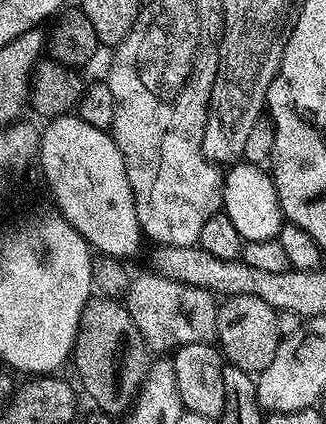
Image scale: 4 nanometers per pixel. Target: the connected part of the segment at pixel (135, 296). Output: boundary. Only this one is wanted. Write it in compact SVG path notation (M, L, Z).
M153 271L142 273L139 277L138 274L131 276L124 304L128 315L132 315L132 323L136 323L136 331L140 331L146 348L151 354L166 355L188 343L197 341L210 343L215 340L216 334L213 333L212 327L218 327L218 315L202 315L202 323L192 323L188 317L192 293L194 291L190 291L190 285L164 279L159 273Z

